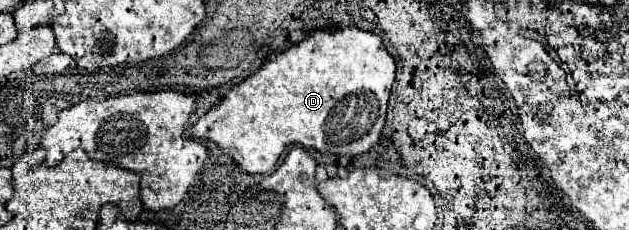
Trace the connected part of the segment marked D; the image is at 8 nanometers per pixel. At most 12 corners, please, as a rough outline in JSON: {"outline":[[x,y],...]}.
{"outline":[[314,30],[198,118],[246,174],[380,138],[396,64]]}

